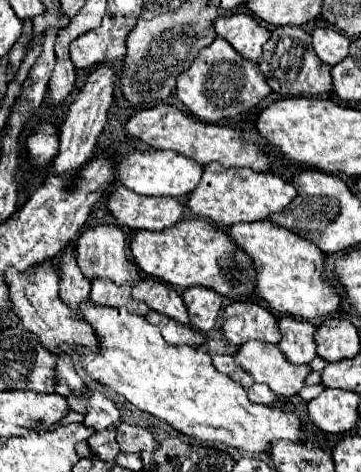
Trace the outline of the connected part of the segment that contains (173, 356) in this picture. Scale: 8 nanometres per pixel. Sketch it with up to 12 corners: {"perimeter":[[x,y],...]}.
{"perimeter":[[88,301],[82,369],[198,441],[266,453],[304,441],[208,353]]}

